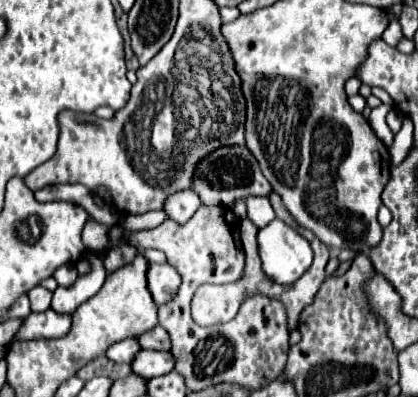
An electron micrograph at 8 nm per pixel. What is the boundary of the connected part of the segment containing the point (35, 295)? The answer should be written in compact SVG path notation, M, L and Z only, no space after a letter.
M37 286L33 290L29 290L29 300L31 300L31 308L33 312L43 312L51 306L51 292L43 286Z

